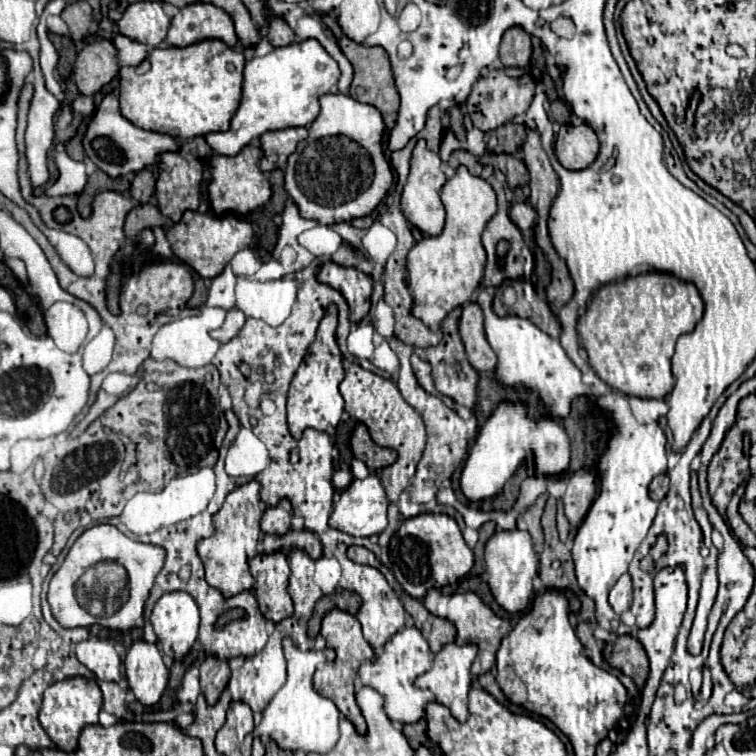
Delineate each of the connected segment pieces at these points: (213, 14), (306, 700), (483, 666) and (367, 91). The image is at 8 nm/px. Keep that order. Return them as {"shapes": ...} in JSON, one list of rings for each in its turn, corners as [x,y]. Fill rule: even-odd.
{"shapes":[[[[190,4],[180,8],[172,18],[166,42],[170,46],[184,48],[208,38],[222,40],[228,46],[238,44],[232,18],[224,10],[218,10],[218,6],[210,4]]],[[[290,638],[282,640],[284,654],[288,660],[288,680],[278,690],[278,694],[270,700],[262,714],[262,722],[256,726],[258,736],[270,736],[276,740],[276,744],[284,750],[304,750],[304,752],[330,752],[334,744],[338,742],[338,708],[332,700],[320,696],[312,686],[312,676],[316,672],[316,666],[326,662],[324,652],[298,650]]],[[[434,588],[434,590],[430,590],[426,594],[426,598],[422,602],[424,602],[426,610],[430,610],[432,614],[438,614],[440,618],[450,620],[456,626],[456,630],[458,630],[458,642],[460,644],[470,642],[470,644],[478,646],[478,656],[476,656],[476,660],[472,664],[472,674],[474,676],[482,676],[482,674],[490,672],[492,666],[494,666],[494,662],[496,662],[496,650],[498,650],[502,638],[506,634],[510,634],[510,630],[512,630],[510,622],[498,618],[474,592],[446,596],[446,594],[442,594],[440,590]]],[[[324,18],[324,24],[326,28],[332,32],[334,40],[338,42],[340,50],[344,52],[344,56],[350,60],[352,68],[354,68],[354,80],[352,80],[352,88],[350,88],[350,96],[358,102],[366,102],[366,104],[372,104],[376,106],[382,116],[384,116],[384,124],[388,130],[394,128],[394,122],[398,118],[398,108],[400,108],[400,96],[398,96],[398,90],[396,90],[396,84],[394,84],[394,76],[392,76],[392,66],[390,66],[390,58],[388,58],[388,52],[380,46],[362,46],[362,44],[356,44],[354,40],[346,38],[346,34],[342,34],[338,22],[334,18]]]]}

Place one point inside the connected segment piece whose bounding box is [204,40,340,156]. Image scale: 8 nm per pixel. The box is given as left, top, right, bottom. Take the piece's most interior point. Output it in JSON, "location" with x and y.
{"location":[281,90]}

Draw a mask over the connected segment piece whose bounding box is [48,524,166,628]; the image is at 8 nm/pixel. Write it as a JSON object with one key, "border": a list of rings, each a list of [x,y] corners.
{"border":[[[98,524],[98,526],[92,526],[88,528],[76,542],[74,546],[70,548],[66,560],[62,562],[60,570],[54,574],[52,582],[50,582],[50,592],[48,592],[48,602],[52,606],[52,614],[54,618],[62,624],[62,626],[68,626],[68,628],[78,628],[78,626],[92,626],[98,622],[98,618],[90,616],[86,610],[82,610],[74,598],[74,584],[78,582],[78,578],[84,574],[86,568],[94,566],[96,562],[102,562],[102,560],[112,560],[112,562],[118,562],[126,568],[128,572],[128,582],[130,582],[130,598],[128,602],[114,614],[114,618],[118,622],[126,622],[128,628],[134,626],[134,620],[142,616],[142,608],[144,608],[144,602],[148,600],[148,592],[158,576],[158,572],[162,570],[164,566],[164,560],[166,560],[166,550],[162,550],[160,546],[152,546],[152,544],[142,544],[142,542],[134,542],[130,540],[128,536],[124,536],[116,526],[110,526],[110,524]]]}

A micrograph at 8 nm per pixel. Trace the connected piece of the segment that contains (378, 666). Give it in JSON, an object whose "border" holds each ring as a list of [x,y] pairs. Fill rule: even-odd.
{"border":[[[402,628],[398,634],[394,634],[394,638],[390,638],[390,642],[384,644],[384,652],[376,658],[376,662],[362,664],[358,674],[366,686],[372,686],[386,698],[384,710],[390,720],[412,724],[424,716],[424,706],[434,700],[434,694],[430,694],[430,690],[420,690],[414,686],[414,680],[426,670],[430,670],[430,666],[432,666],[432,652],[420,630]]]}

